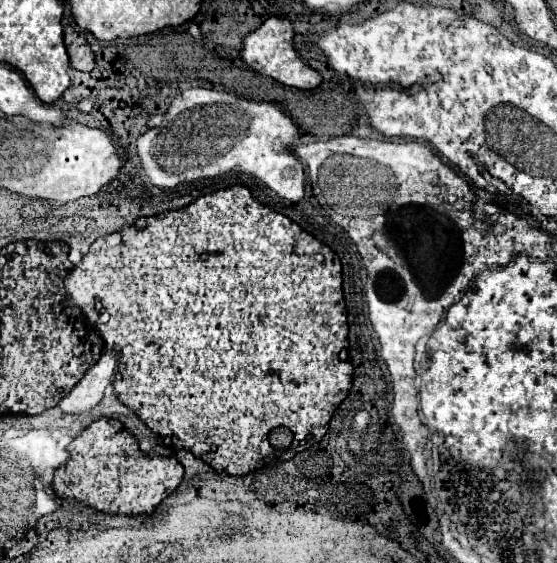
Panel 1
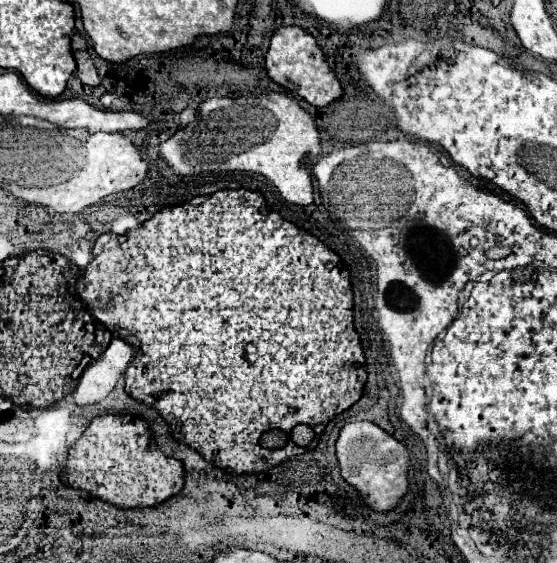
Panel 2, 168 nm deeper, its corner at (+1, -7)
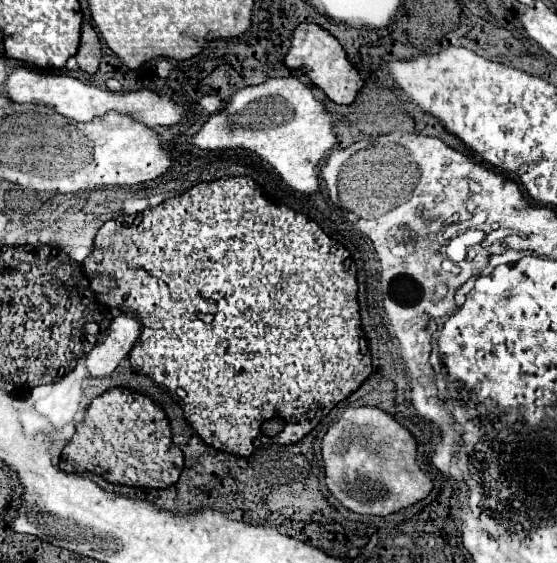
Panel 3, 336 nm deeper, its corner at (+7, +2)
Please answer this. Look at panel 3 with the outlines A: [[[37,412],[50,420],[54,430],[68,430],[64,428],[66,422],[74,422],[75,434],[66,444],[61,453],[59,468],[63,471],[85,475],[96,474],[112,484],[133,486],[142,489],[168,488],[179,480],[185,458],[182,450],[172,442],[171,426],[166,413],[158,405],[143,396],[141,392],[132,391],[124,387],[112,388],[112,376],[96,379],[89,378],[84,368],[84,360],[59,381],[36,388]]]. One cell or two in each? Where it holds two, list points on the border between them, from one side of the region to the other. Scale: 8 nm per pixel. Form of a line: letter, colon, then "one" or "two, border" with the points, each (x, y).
A: two, border (112, 388), (106, 389), (87, 406), (83, 417), (76, 425)

